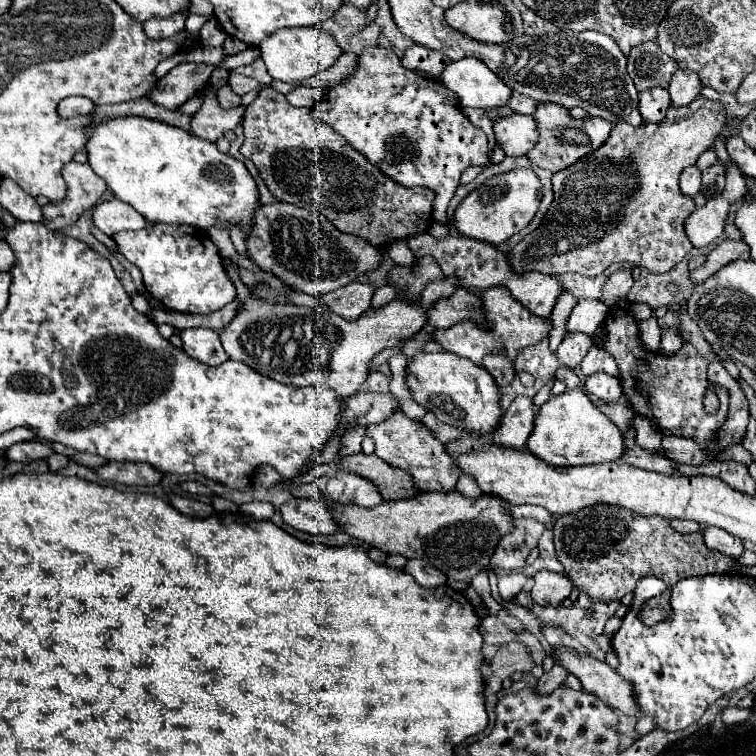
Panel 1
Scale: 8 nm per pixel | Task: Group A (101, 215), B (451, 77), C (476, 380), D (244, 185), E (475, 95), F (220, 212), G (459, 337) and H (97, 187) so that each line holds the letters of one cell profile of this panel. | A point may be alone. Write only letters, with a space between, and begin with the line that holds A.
A
B E
C
D F
G
H

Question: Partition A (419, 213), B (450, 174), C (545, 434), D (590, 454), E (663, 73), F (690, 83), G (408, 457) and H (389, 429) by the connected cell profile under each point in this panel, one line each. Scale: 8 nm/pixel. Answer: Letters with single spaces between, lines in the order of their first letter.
A
B
C D
E
F
G H

